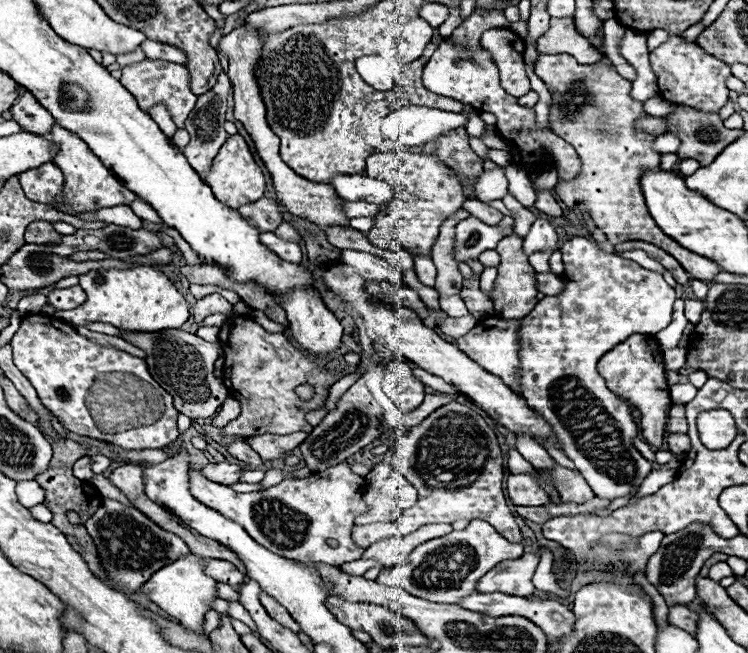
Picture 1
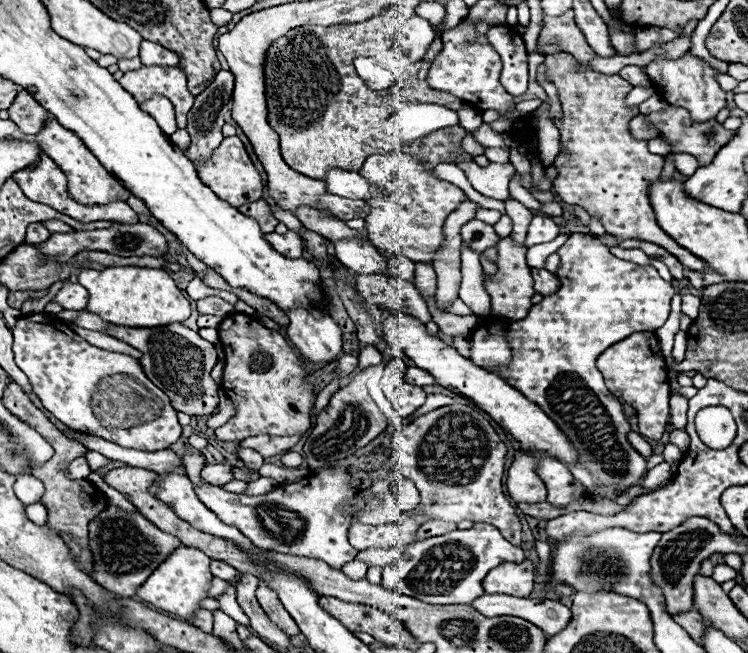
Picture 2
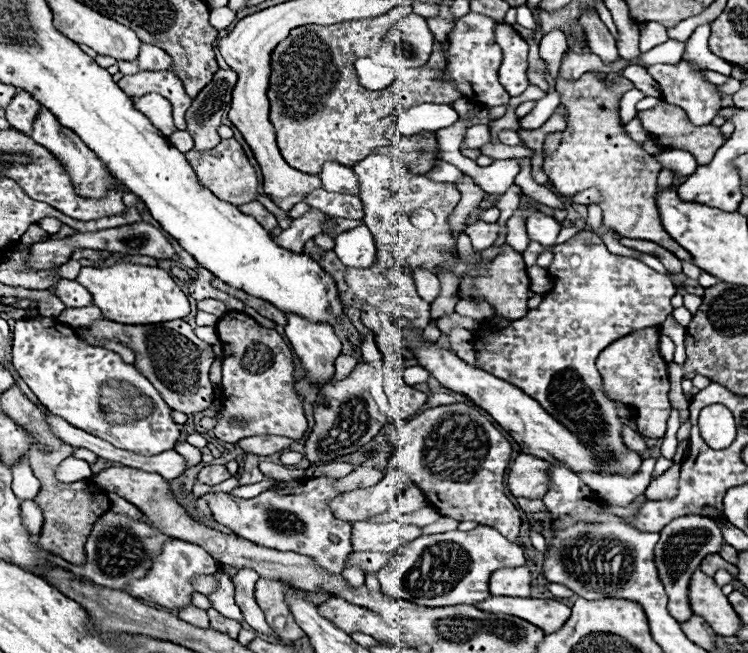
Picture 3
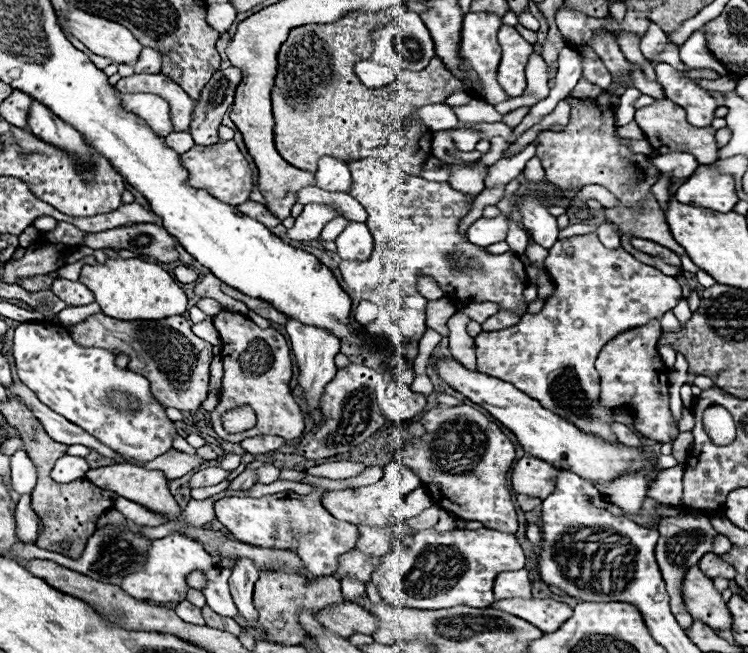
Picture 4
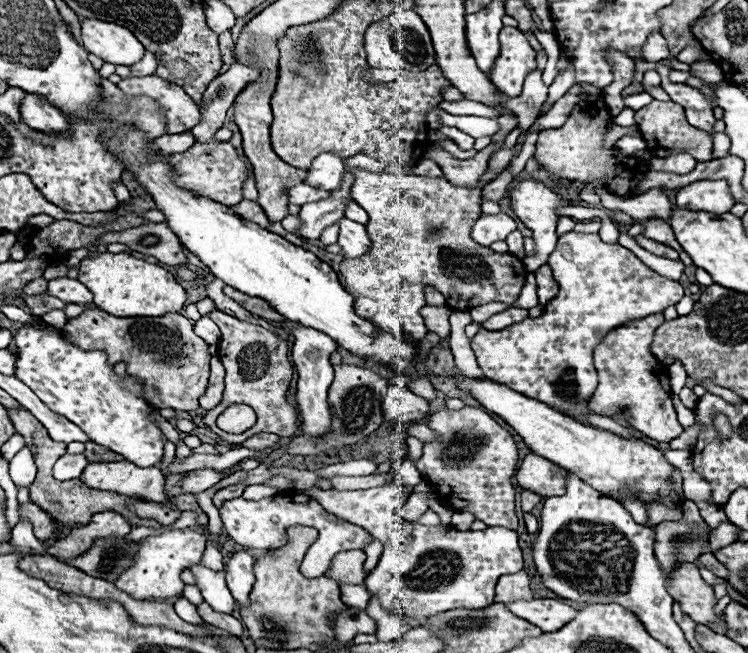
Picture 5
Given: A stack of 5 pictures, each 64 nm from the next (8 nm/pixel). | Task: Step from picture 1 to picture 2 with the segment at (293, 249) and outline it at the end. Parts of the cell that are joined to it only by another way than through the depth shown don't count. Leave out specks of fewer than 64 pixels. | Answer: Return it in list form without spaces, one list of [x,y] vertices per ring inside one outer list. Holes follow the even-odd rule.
[[[288,230],[286,234],[266,234],[266,240],[278,250],[282,252],[284,256],[290,256],[290,258],[298,258],[302,256],[302,250],[304,250],[304,240],[300,238],[298,232],[294,230]]]

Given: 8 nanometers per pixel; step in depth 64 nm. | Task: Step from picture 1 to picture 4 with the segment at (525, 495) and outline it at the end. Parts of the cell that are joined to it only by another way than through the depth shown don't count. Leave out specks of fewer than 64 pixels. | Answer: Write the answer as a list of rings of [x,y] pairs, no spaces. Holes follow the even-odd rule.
[[[526,454],[512,470],[512,488],[516,494],[536,496],[544,500],[550,492],[554,492],[558,472],[560,470],[552,464]]]

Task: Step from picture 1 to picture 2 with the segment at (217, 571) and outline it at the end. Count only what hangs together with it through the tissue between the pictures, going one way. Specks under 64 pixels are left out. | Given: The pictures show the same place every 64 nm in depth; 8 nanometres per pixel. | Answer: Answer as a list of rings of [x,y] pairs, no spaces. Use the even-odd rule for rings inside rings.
[[[212,560],[212,574],[216,576],[216,578],[222,578],[222,580],[226,580],[226,582],[236,582],[236,578],[240,576],[240,572],[232,566],[228,566],[228,564],[222,564],[220,560]]]

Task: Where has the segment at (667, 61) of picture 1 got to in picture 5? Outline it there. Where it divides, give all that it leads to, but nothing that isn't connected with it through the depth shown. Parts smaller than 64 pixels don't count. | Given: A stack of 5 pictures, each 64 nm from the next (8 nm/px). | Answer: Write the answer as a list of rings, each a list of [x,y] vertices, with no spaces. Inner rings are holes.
[[[660,66],[658,68],[658,74],[662,76],[662,88],[670,94],[672,102],[684,106],[686,110],[686,118],[692,126],[708,132],[710,136],[714,136],[714,114],[712,114],[712,102],[708,96],[704,96],[700,90],[696,88],[690,88],[686,84],[676,84],[676,82],[670,82],[668,80],[668,72],[670,68],[666,66]]]

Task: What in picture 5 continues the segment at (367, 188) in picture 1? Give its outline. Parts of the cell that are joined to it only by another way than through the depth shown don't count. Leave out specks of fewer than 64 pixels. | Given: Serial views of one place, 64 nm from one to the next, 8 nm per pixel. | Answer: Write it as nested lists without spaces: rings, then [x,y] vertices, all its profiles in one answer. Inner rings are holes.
[[[326,152],[326,154],[320,154],[312,160],[310,170],[306,170],[304,184],[330,192],[332,188],[338,188],[342,174],[344,174],[342,158]]]

